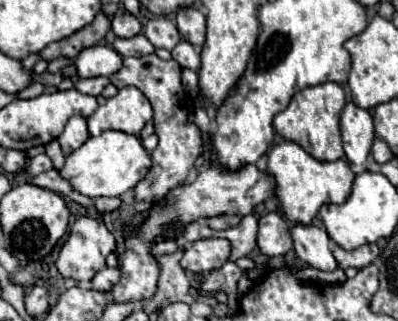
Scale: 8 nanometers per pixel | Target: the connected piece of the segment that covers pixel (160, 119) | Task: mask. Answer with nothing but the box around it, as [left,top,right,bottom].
[109,53,203,205]

